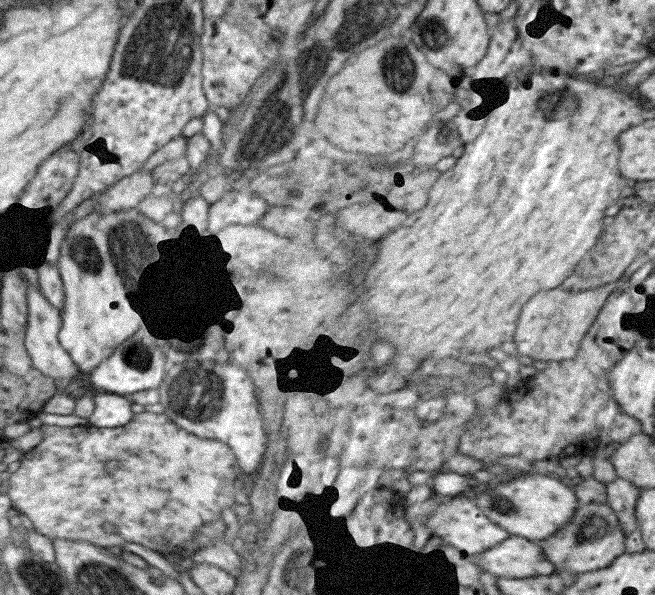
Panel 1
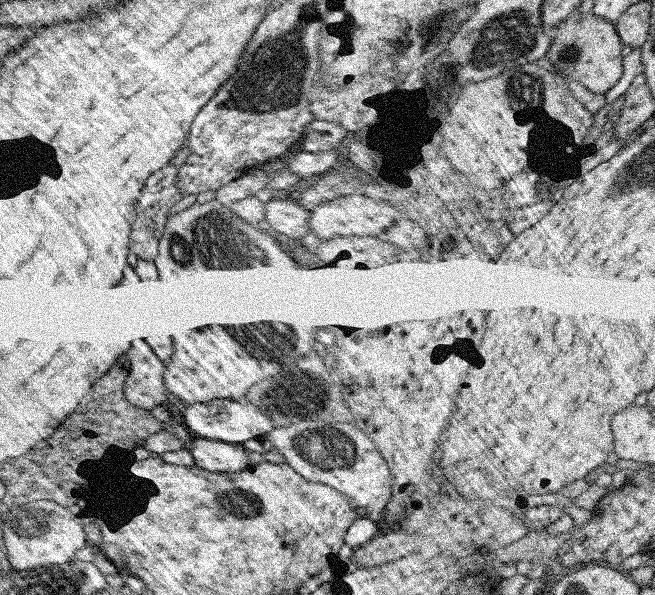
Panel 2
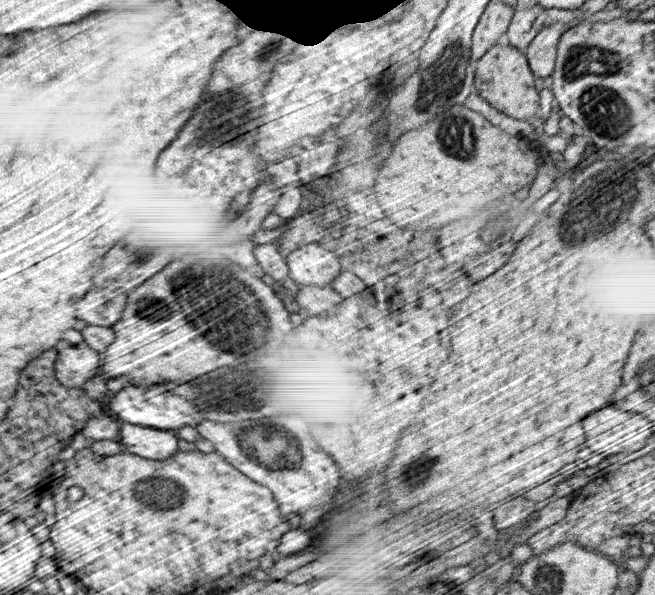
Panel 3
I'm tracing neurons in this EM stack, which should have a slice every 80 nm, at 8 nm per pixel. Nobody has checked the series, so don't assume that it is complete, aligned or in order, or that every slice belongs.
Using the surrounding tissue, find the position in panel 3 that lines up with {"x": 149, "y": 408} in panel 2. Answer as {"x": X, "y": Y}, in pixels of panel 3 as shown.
{"x": 81, "y": 389}

